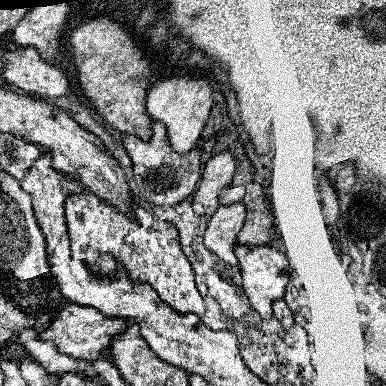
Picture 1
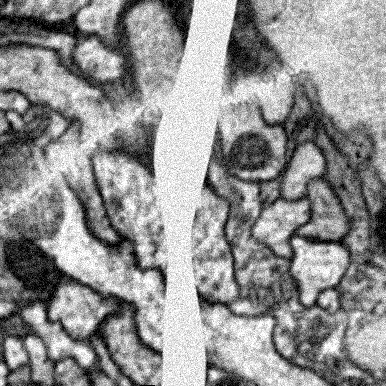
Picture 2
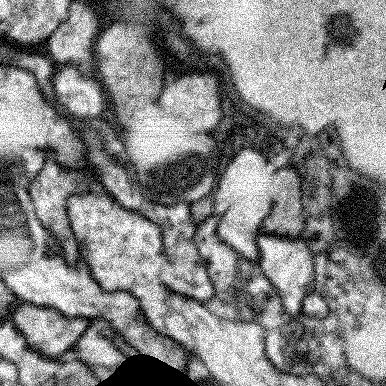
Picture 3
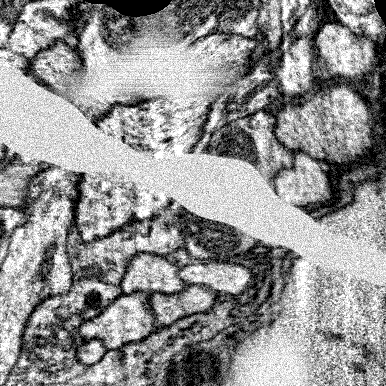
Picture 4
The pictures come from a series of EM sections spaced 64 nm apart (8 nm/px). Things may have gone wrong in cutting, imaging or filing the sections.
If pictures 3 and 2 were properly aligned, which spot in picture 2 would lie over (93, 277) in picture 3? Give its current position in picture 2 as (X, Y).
(128, 248)

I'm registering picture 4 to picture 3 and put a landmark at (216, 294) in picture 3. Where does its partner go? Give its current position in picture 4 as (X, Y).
(82, 243)

